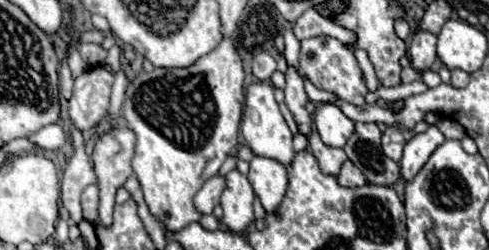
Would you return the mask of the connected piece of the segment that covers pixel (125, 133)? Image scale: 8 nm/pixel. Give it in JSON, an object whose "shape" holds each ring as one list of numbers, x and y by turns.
{"shape":[[119,126,117,130,105,132,99,136,95,150,93,150,93,162,95,162,95,174,97,174,97,186,99,186,99,210,97,210,97,222,103,228,109,228,113,224,113,208,115,208,115,194,125,184,125,180,133,174,131,170,131,156,135,150,135,134]]}

